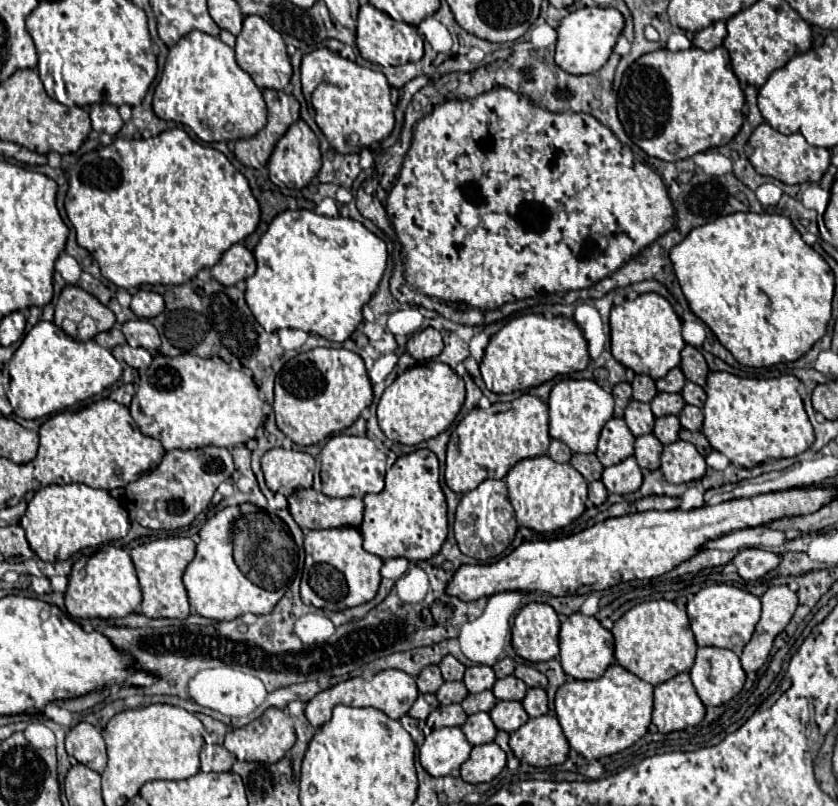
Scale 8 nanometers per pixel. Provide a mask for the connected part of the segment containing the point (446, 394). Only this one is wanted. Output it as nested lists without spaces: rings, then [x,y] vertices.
[[[419,363],[403,371],[381,395],[377,405],[379,427],[387,439],[403,445],[417,445],[443,433],[457,417],[465,401],[463,379],[445,363]]]

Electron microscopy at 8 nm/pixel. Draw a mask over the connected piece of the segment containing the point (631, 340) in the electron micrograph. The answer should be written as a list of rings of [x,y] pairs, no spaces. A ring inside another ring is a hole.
[[[643,293],[633,301],[625,301],[623,305],[613,307],[609,325],[611,353],[621,365],[639,375],[649,375],[655,381],[679,365],[681,349],[685,347],[681,337],[681,319],[665,297],[657,293]]]

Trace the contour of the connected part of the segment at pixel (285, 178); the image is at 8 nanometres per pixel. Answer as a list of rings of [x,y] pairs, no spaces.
[[[295,121],[287,133],[279,139],[275,145],[271,159],[268,161],[269,179],[279,188],[303,189],[311,183],[311,179],[319,173],[321,169],[321,153],[319,153],[319,141],[315,133],[309,129],[305,121]]]

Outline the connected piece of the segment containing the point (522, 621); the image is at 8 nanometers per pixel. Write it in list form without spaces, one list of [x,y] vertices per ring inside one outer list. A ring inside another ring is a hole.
[[[529,603],[513,619],[513,647],[525,661],[549,661],[559,655],[559,617],[547,603]]]

